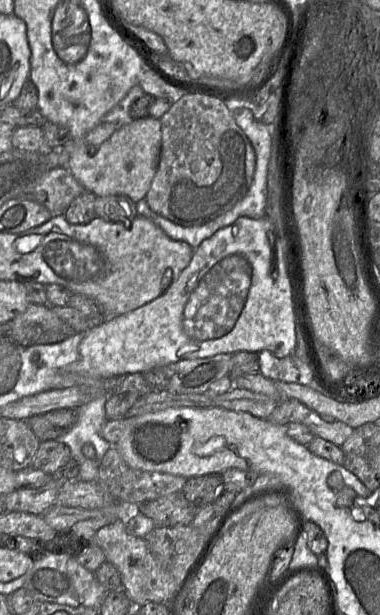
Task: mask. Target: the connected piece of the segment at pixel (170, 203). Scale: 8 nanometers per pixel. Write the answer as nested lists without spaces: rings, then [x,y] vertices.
[[[188,92],[159,120],[162,133],[160,158],[145,196],[153,212],[182,226],[198,226],[228,212],[245,197],[255,172],[255,152],[225,101],[206,94]]]

